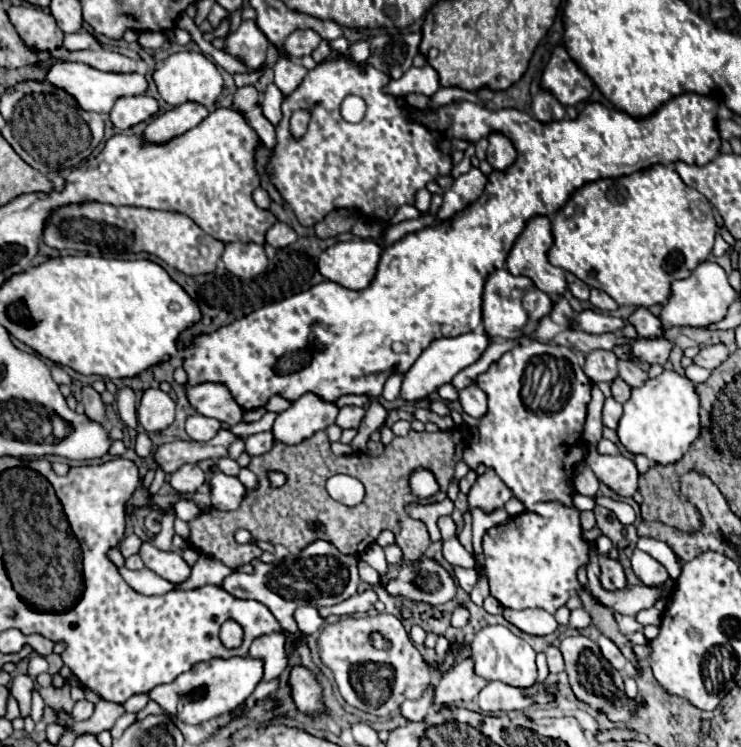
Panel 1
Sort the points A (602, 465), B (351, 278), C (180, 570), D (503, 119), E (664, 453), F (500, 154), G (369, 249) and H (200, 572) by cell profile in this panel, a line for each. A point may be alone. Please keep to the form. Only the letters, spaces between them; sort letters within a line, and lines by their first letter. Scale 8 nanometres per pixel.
A
B G
C
D
E
F
H

